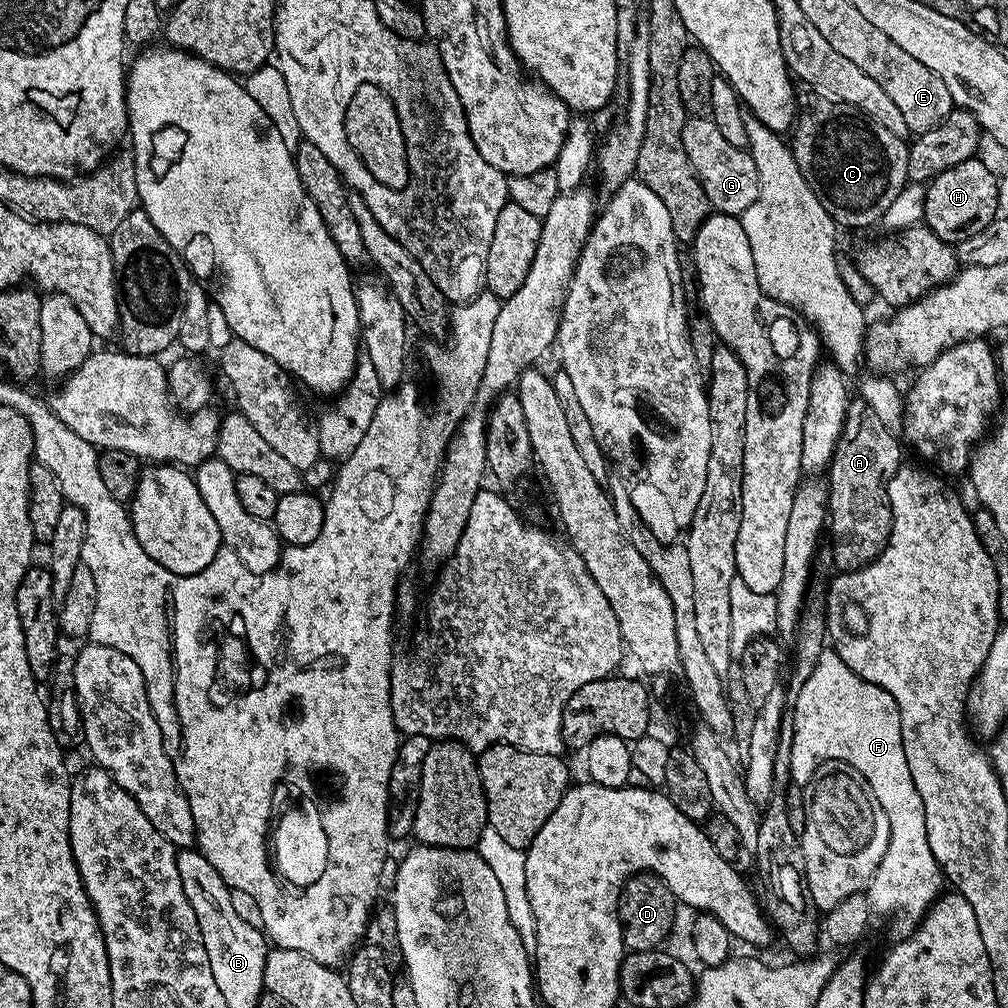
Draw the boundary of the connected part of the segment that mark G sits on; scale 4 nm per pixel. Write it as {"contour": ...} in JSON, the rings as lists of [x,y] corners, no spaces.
{"contour":[[[707,116],[688,118],[682,127],[681,136],[690,166],[696,172],[702,190],[716,212],[725,212],[728,216],[739,218],[750,206],[754,206],[760,193],[758,166],[754,166],[754,158],[747,147],[739,148],[726,142],[718,126]]]}

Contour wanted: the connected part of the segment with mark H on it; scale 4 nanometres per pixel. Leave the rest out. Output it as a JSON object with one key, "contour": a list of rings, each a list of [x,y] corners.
{"contour":[[[980,158],[967,160],[938,174],[925,187],[923,223],[946,244],[955,246],[986,230],[986,226],[997,219],[999,210],[997,173],[992,173]]]}

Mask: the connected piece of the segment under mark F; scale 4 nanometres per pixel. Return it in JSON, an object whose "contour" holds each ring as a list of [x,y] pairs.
{"contour":[[[826,650],[821,654],[813,674],[802,686],[801,693],[794,703],[793,711],[794,740],[790,759],[792,784],[807,786],[811,784],[816,769],[827,760],[840,760],[843,764],[860,771],[867,778],[872,772],[910,772],[910,766],[904,768],[906,754],[902,750],[902,726],[898,706],[886,690],[866,682],[835,650]]]}

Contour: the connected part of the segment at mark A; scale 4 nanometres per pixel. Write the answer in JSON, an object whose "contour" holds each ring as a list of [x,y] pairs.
{"contour":[[[856,398],[849,403],[844,429],[826,469],[830,536],[832,532],[830,547],[833,562],[840,572],[856,572],[873,564],[888,544],[892,533],[888,483],[902,466],[901,441],[892,436],[895,436],[893,429],[882,426],[878,414],[870,410],[865,400]]]}

